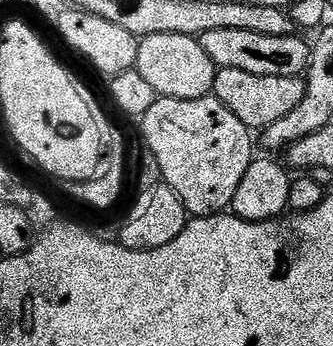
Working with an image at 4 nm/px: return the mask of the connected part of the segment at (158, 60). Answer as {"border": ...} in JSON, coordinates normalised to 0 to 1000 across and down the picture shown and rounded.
{"border":[[[462,95],[420,113],[414,130],[414,176],[405,205],[426,211],[429,228],[468,263],[471,277],[498,286],[592,286],[637,272],[652,194],[631,165],[619,165],[619,142],[607,142],[598,110],[547,95]]]}

